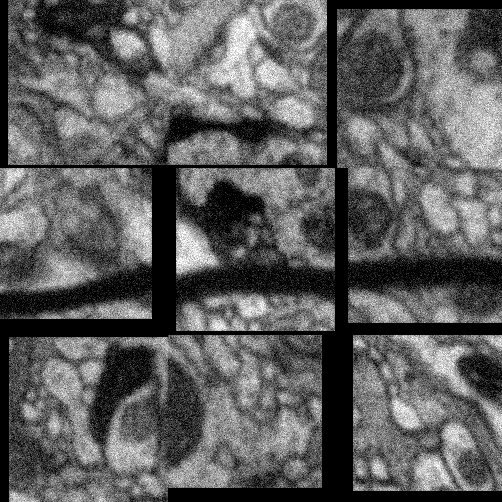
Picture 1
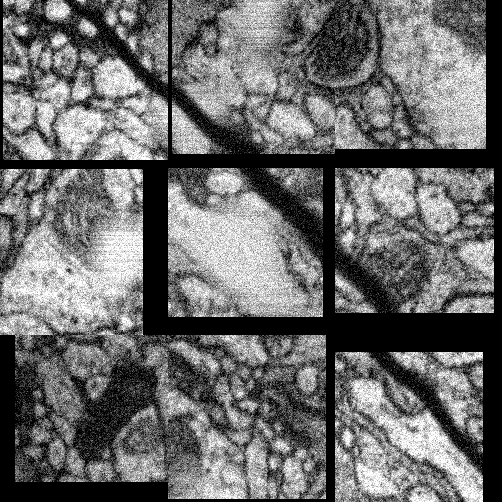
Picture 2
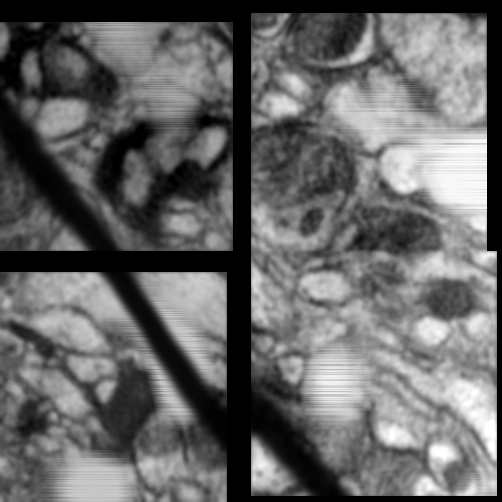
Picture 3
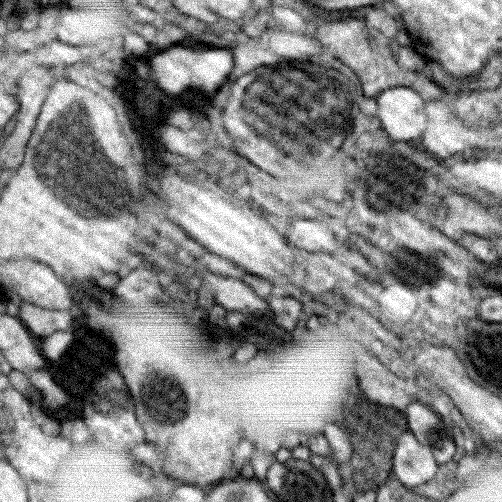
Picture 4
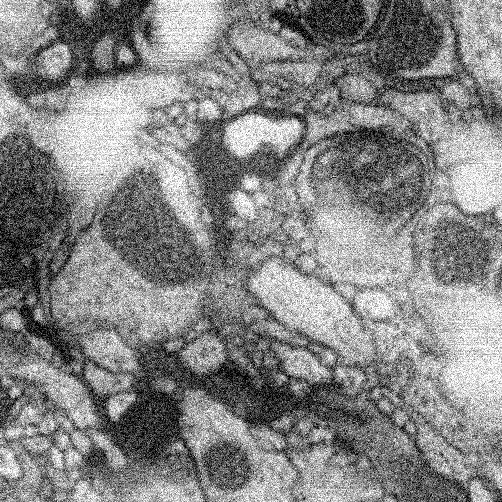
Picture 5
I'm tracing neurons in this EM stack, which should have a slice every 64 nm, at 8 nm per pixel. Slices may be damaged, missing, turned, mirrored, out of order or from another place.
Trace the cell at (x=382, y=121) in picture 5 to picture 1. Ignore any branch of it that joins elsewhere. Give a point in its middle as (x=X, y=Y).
(x=295, y=115)

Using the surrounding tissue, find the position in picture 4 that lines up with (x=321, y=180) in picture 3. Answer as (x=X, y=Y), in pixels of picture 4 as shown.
(x=321, y=118)

